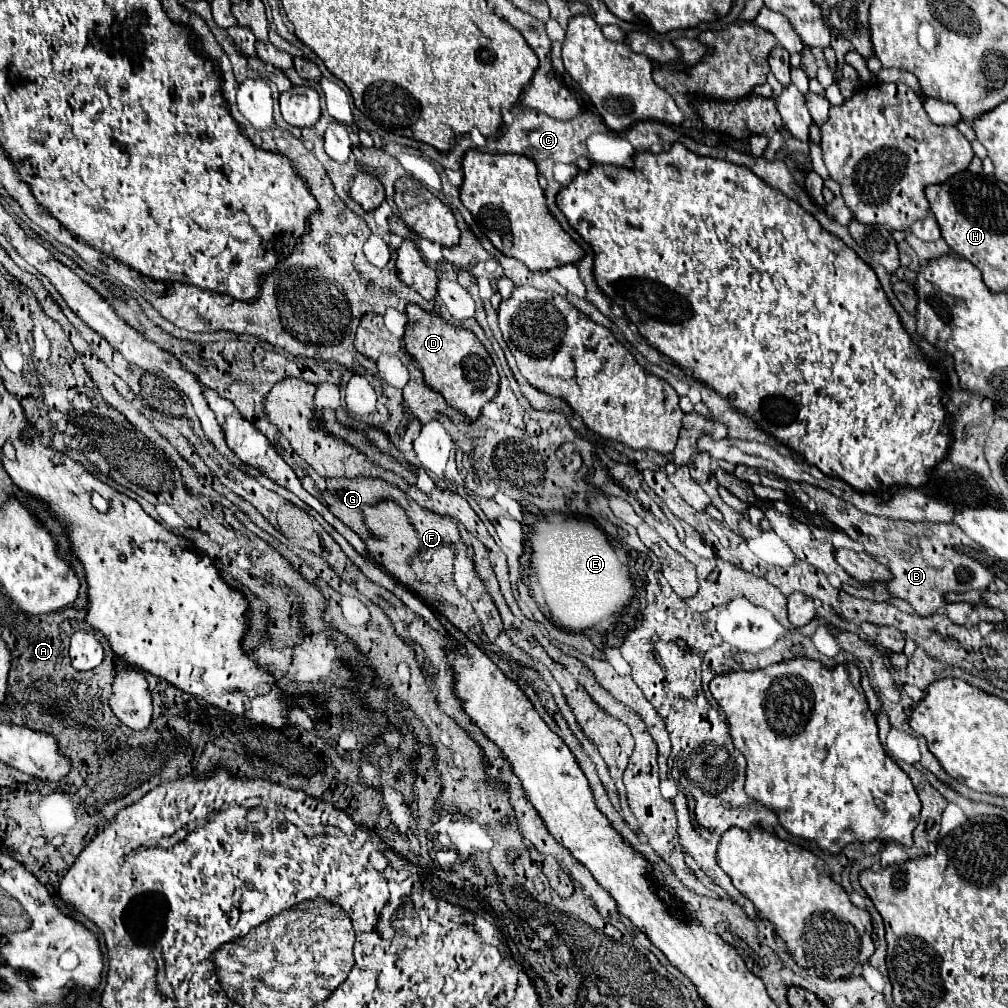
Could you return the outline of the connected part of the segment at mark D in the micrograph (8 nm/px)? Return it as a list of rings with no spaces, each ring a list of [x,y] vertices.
[[[408,304],[406,314],[406,350],[420,362],[426,384],[440,392],[450,406],[464,412],[470,420],[476,420],[482,406],[492,400],[500,386],[500,378],[490,354],[472,330],[452,326],[442,316],[434,316],[422,310],[418,304]]]

